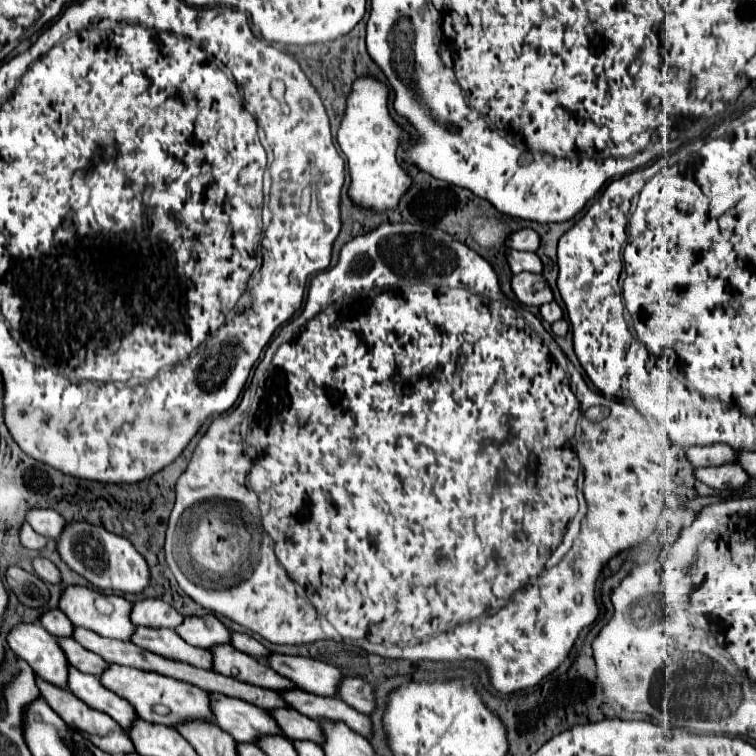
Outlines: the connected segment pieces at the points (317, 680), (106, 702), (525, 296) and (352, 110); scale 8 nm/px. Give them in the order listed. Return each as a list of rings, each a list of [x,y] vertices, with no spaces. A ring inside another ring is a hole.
[[[271,653],[265,661],[271,665],[271,669],[283,673],[283,677],[289,681],[295,681],[295,685],[301,689],[315,695],[337,697],[337,683],[343,675],[333,665],[309,657],[291,657],[279,653]]]
[[[67,667],[67,687],[73,695],[77,695],[81,701],[85,701],[89,707],[107,713],[109,717],[113,717],[121,727],[129,727],[131,721],[137,717],[135,709],[121,699],[119,695],[111,693],[109,689],[105,689],[99,679],[95,675],[87,675],[81,673],[75,667]]]
[[[519,273],[511,279],[511,287],[513,293],[517,295],[517,299],[523,305],[529,307],[539,307],[543,303],[553,301],[553,293],[545,281],[543,275],[535,275],[535,273]]]
[[[359,77],[353,83],[353,91],[347,99],[347,111],[337,133],[337,143],[347,157],[351,173],[349,197],[357,205],[375,211],[397,207],[399,197],[411,185],[411,177],[399,167],[395,159],[397,143],[405,139],[407,135],[401,133],[387,111],[387,87],[373,77]]]

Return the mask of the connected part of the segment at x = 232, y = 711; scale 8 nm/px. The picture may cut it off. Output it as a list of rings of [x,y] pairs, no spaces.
[[[211,693],[211,713],[215,713],[215,723],[235,741],[253,743],[261,735],[281,735],[271,715],[247,701]]]

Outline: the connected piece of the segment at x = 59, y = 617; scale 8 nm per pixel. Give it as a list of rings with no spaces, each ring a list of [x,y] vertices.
[[[49,609],[39,617],[39,623],[53,635],[53,637],[69,637],[73,631],[73,623],[63,615],[59,609]]]

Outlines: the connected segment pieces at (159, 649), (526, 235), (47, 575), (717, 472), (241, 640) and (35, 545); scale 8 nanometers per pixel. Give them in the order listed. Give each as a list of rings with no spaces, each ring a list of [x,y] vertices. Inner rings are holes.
[[[135,627],[135,633],[131,635],[131,641],[151,653],[185,661],[201,669],[211,669],[211,653],[209,649],[199,649],[193,645],[187,645],[173,629],[143,629]]]
[[[519,229],[507,237],[505,247],[517,249],[517,251],[537,251],[539,247],[539,235],[533,229]]]
[[[35,557],[35,559],[33,559],[33,569],[35,569],[35,573],[37,573],[45,583],[59,583],[59,581],[61,581],[57,567],[55,567],[49,559],[45,559],[45,557]]]
[[[717,465],[711,469],[695,469],[695,477],[709,487],[727,489],[741,487],[749,475],[739,465]]]
[[[229,631],[231,633],[231,645],[235,647],[235,649],[239,649],[239,651],[243,651],[243,653],[247,653],[247,655],[253,655],[253,657],[257,657],[259,661],[263,661],[265,657],[267,657],[267,649],[257,641],[257,639],[253,639],[251,635],[247,635],[247,633],[239,633],[239,631]]]
[[[23,523],[23,525],[21,525],[21,529],[19,529],[19,539],[21,539],[21,545],[27,547],[27,549],[43,549],[45,543],[47,543],[47,539],[41,537],[39,533],[35,533],[29,523]]]

